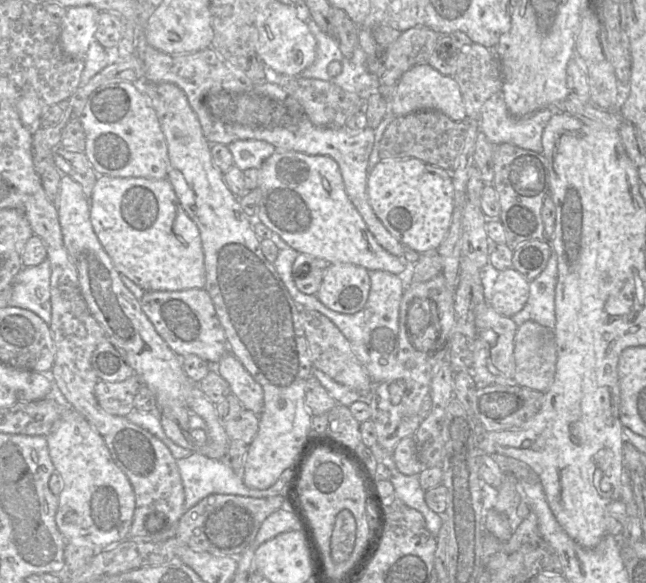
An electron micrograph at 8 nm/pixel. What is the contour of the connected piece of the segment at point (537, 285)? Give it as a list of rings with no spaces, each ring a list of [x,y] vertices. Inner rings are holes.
[[[552,248],[547,266],[534,280],[530,281],[529,298],[525,306],[511,316],[518,326],[525,321],[533,320],[554,331],[556,325],[555,295],[557,280],[557,254]]]

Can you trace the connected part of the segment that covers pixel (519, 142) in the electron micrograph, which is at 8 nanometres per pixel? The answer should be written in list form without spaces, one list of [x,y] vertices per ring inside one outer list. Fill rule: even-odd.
[[[500,91],[483,104],[478,118],[479,132],[494,145],[508,143],[542,153],[542,134],[553,115],[551,109],[543,108],[524,117],[514,117]]]

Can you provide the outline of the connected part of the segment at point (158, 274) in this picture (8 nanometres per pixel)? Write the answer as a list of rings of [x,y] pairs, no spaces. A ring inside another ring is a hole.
[[[98,175],[95,186],[93,188],[90,202],[90,221],[92,228],[102,245],[105,252],[110,257],[115,269],[120,275],[129,278],[133,283],[147,291],[183,291],[189,289],[204,289],[206,283],[205,268],[204,268],[204,253],[200,232],[196,224],[185,213],[171,183],[167,179],[147,179],[142,177],[109,177]]]

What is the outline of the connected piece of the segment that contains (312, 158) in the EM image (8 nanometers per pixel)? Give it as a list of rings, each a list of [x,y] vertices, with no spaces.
[[[278,151],[267,158],[259,168],[260,200],[255,221],[276,232],[299,254],[305,253],[332,263],[349,263],[367,269],[382,270],[394,275],[406,269],[405,261],[389,253],[374,238],[365,221],[349,199],[337,162],[329,156],[307,155],[294,151]]]

